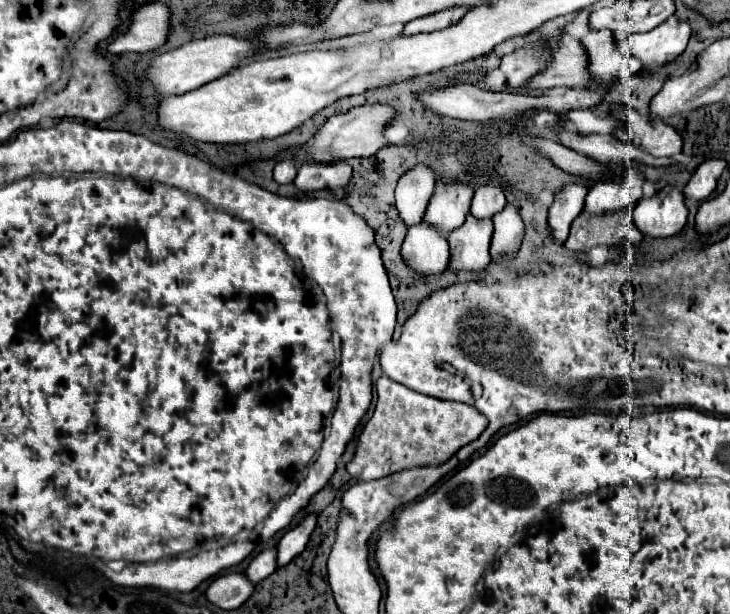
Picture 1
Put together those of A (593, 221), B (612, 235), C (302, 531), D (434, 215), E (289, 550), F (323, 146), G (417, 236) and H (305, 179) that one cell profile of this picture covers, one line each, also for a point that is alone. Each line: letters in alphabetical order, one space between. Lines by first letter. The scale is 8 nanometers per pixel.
A B
C E
D
F
G
H

